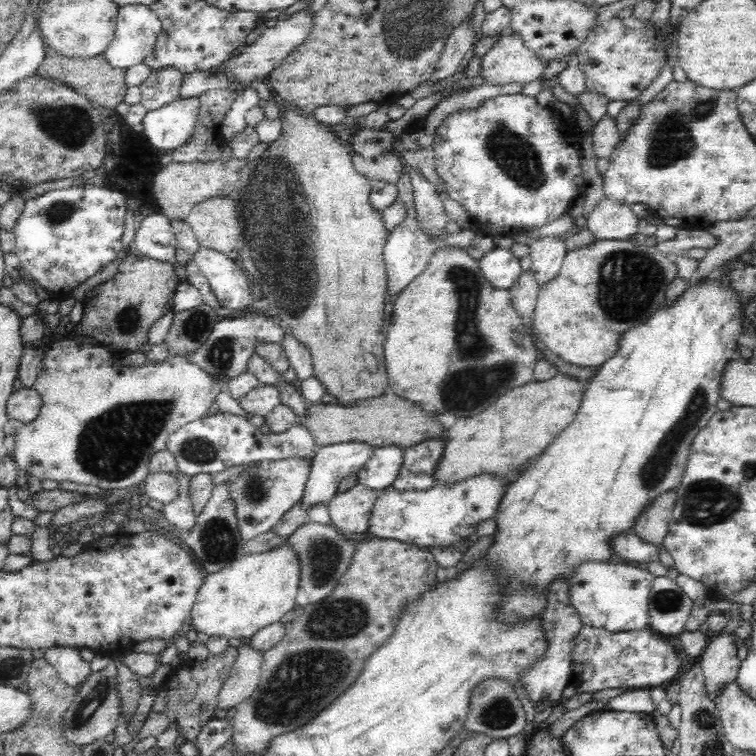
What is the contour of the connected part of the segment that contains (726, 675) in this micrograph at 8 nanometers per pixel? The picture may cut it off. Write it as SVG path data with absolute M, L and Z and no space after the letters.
M720 634L710 640L704 654L700 656L700 666L706 676L708 696L710 700L718 692L718 684L724 684L728 680L736 680L742 668L742 658L738 656L736 648L738 636L736 634Z

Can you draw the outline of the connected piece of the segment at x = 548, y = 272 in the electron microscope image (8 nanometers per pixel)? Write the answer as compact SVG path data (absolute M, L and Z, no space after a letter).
M540 236L536 238L532 244L530 244L530 256L532 256L532 268L530 268L530 274L540 282L550 282L564 258L568 254L568 248L566 248L566 242L562 236Z

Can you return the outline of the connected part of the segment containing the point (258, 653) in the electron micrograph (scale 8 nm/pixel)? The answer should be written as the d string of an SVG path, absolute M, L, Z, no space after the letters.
M252 638L244 640L244 644L238 648L238 656L230 672L230 680L226 682L226 690L222 690L220 710L232 710L254 694L254 690L258 688L264 656L266 650L256 648L252 644Z

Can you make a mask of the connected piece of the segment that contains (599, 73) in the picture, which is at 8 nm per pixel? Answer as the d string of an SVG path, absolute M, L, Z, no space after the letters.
M616 18L606 28L598 28L596 34L590 34L578 54L580 66L586 74L586 90L598 92L610 98L610 102L630 102L632 98L642 96L654 78L658 78L658 68L662 62L662 52L652 38L654 30L650 24L640 24L634 18Z

